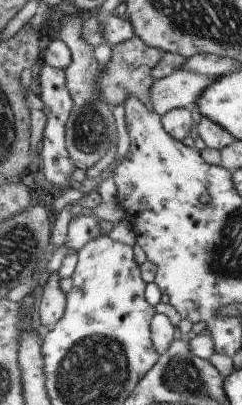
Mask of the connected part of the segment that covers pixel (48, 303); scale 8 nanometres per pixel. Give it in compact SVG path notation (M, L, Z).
M59 272L51 273L39 303L39 321L42 325L55 326L67 310L68 295L60 289L62 277Z

